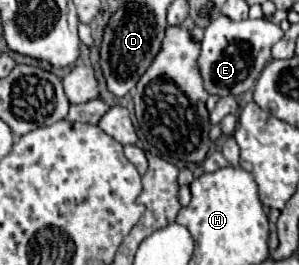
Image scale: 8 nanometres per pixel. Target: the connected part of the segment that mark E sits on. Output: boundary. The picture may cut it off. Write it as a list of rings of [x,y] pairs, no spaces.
[[[218,16],[204,32],[204,40],[200,44],[198,68],[208,94],[214,96],[240,96],[252,88],[258,80],[262,68],[268,64],[270,48],[282,38],[282,30],[278,24],[272,24],[264,18],[260,20],[240,20],[232,22],[226,16]]]

